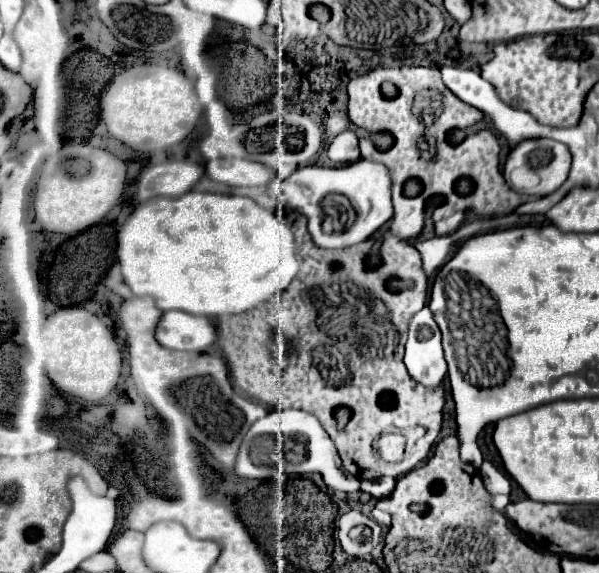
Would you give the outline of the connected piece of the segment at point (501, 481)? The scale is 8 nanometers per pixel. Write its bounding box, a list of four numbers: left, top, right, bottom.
[479,460,511,494]

